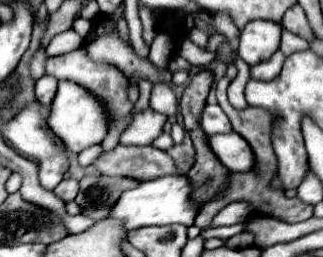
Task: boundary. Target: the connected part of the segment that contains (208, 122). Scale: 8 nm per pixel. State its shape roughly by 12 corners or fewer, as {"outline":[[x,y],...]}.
{"outline":[[218,103],[204,107],[206,135],[228,133],[230,121]]}

